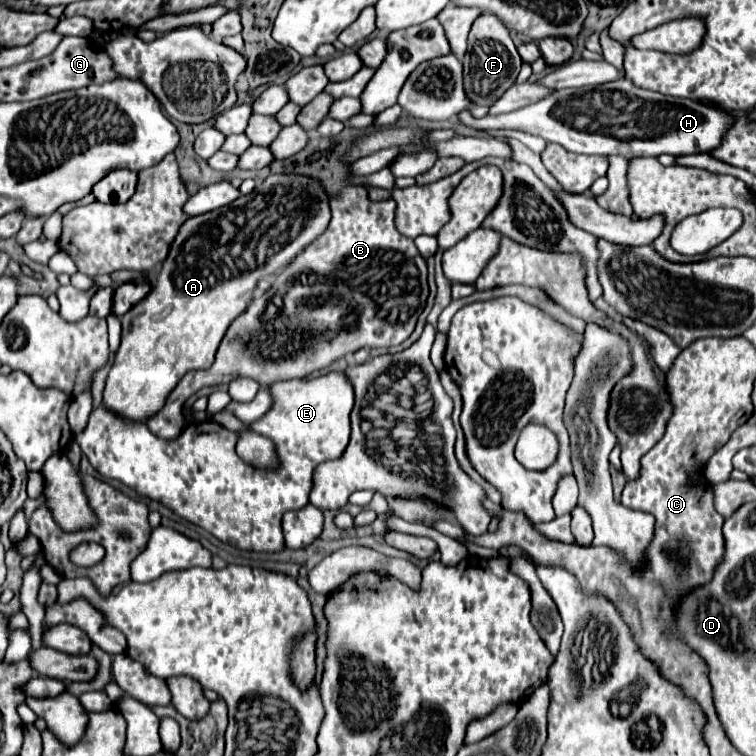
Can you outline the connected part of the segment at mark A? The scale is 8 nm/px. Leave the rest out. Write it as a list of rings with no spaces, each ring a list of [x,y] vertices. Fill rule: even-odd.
[[[271,173],[253,193],[241,195],[227,207],[187,219],[173,241],[155,285],[143,301],[131,307],[123,317],[121,347],[115,353],[113,367],[107,377],[103,403],[111,411],[129,419],[147,419],[163,407],[167,393],[179,383],[183,373],[191,369],[209,369],[217,347],[229,325],[245,313],[253,289],[263,275],[285,269],[311,241],[315,241],[329,225],[331,195],[325,193],[319,179],[297,173]]]

